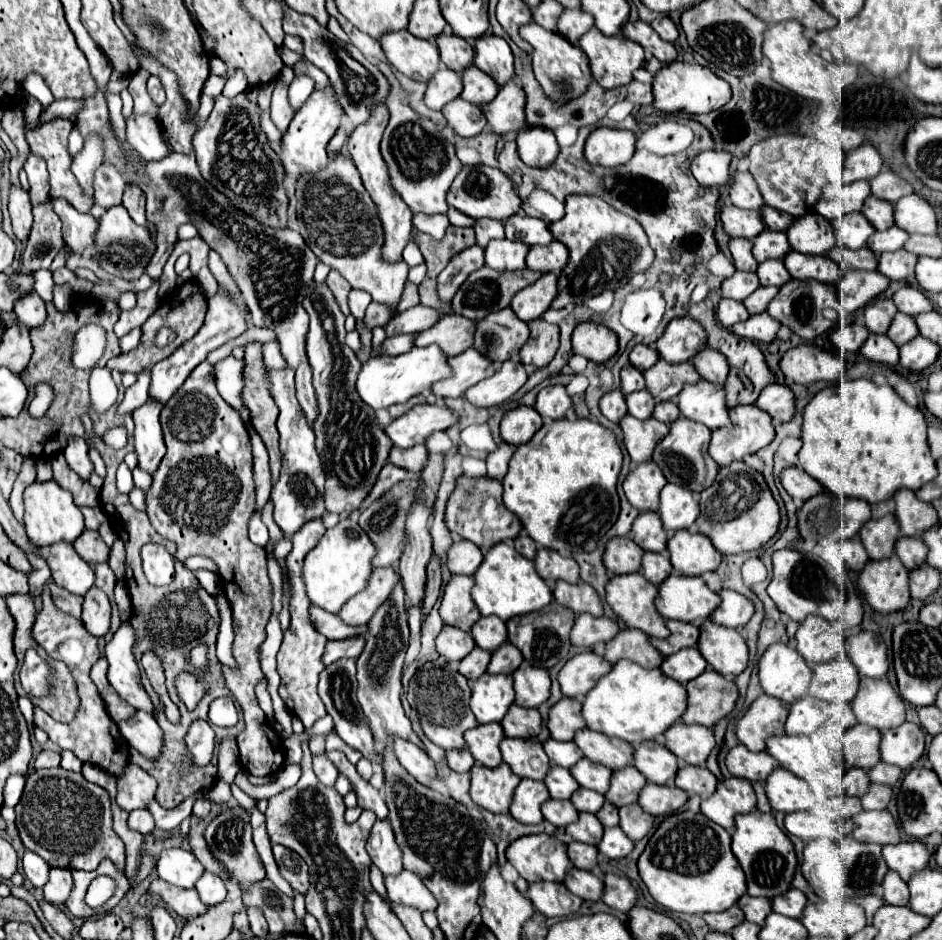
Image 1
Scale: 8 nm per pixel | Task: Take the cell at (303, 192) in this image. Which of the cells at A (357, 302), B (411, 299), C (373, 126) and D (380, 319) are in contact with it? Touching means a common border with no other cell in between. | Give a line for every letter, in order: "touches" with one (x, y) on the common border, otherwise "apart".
A: touches (365, 292)
B: touches (400, 296)
C: touches (377, 212)
D: touches (383, 305)

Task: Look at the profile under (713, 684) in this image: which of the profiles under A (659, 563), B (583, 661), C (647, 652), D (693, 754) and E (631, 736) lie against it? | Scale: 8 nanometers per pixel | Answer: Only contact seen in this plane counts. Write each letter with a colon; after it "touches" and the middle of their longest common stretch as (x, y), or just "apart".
A: apart
B: apart
C: apart
D: touches (696, 724)
E: touches (686, 701)

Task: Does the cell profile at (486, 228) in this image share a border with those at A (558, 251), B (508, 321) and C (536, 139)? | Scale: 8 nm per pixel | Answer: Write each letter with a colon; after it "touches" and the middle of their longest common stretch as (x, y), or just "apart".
A: apart
B: apart
C: apart

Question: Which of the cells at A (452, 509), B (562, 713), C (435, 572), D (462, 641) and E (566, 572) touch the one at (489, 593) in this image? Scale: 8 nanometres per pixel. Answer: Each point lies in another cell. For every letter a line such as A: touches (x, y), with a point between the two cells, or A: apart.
A: touches (497, 543)
B: apart
C: apart
D: apart
E: touches (539, 575)

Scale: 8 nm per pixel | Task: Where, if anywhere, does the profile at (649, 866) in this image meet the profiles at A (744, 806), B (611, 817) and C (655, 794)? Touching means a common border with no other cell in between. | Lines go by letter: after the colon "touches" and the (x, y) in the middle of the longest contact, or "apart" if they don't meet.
A: touches (715, 822)
B: apart
C: touches (670, 814)

